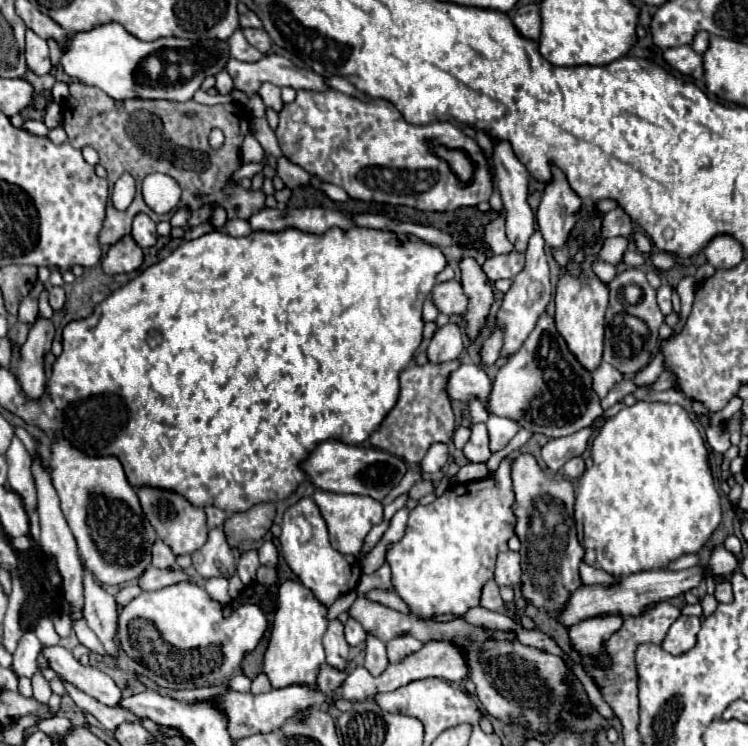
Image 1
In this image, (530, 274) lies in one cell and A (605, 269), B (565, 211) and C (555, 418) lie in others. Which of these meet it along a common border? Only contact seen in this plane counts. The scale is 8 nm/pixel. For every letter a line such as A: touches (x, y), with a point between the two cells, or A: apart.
A: apart
B: touches (541, 235)
C: touches (528, 335)

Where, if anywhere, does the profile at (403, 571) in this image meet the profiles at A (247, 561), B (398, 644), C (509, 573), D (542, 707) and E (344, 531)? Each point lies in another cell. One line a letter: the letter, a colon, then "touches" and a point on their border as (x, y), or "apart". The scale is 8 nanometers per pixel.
A: apart
B: apart
C: touches (495, 562)
D: touches (421, 617)
E: apart

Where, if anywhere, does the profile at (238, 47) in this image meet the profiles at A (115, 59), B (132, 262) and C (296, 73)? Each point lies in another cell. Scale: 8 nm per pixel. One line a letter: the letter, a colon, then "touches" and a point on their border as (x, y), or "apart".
A: touches (229, 48)
B: apart
C: touches (246, 61)

